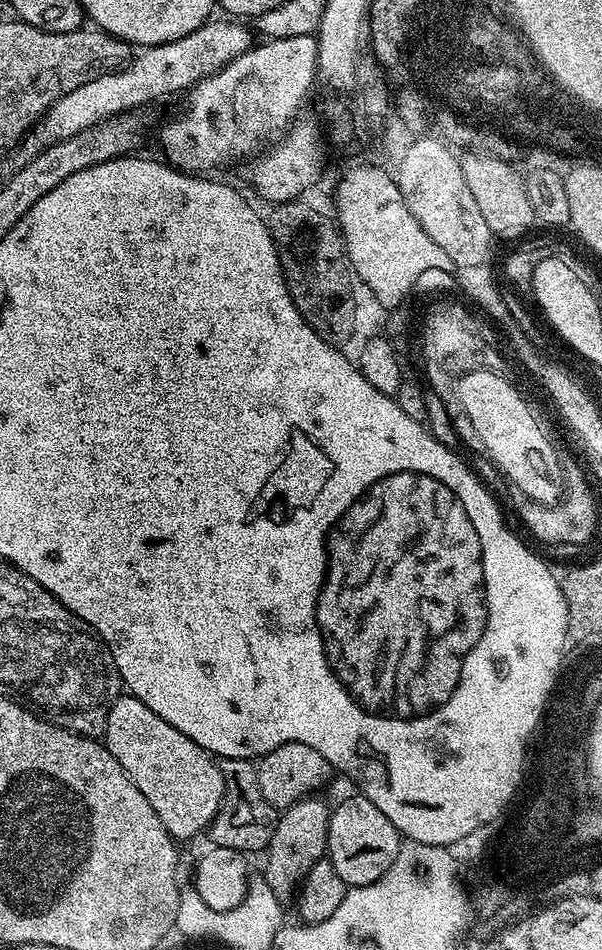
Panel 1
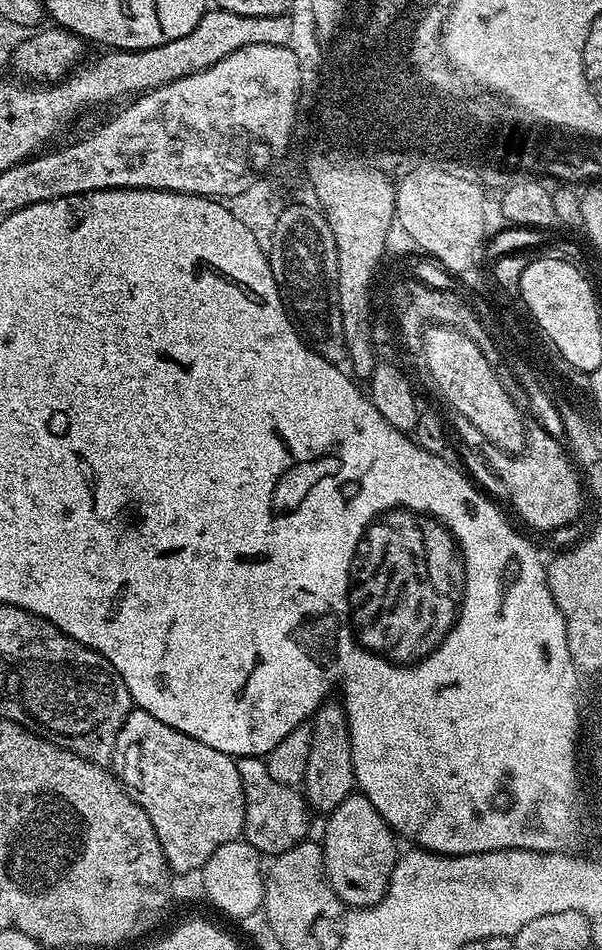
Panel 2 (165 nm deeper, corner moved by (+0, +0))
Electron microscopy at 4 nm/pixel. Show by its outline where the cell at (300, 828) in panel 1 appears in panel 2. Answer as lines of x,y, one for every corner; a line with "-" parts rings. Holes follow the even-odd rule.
332,703
321,704
311,721
310,759
306,762
302,795
308,801
309,809
313,813
333,812
347,796
353,795
357,787
352,761
352,743
348,730
348,715
344,712
343,703

